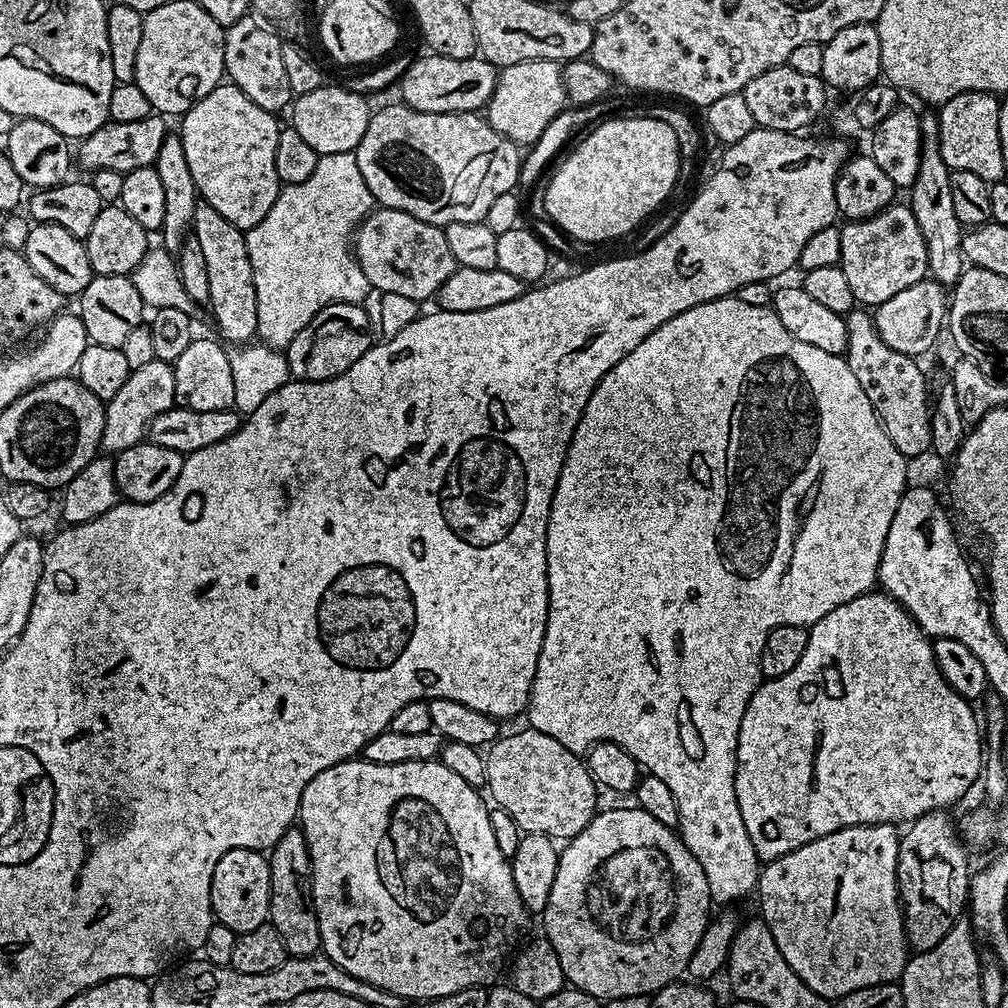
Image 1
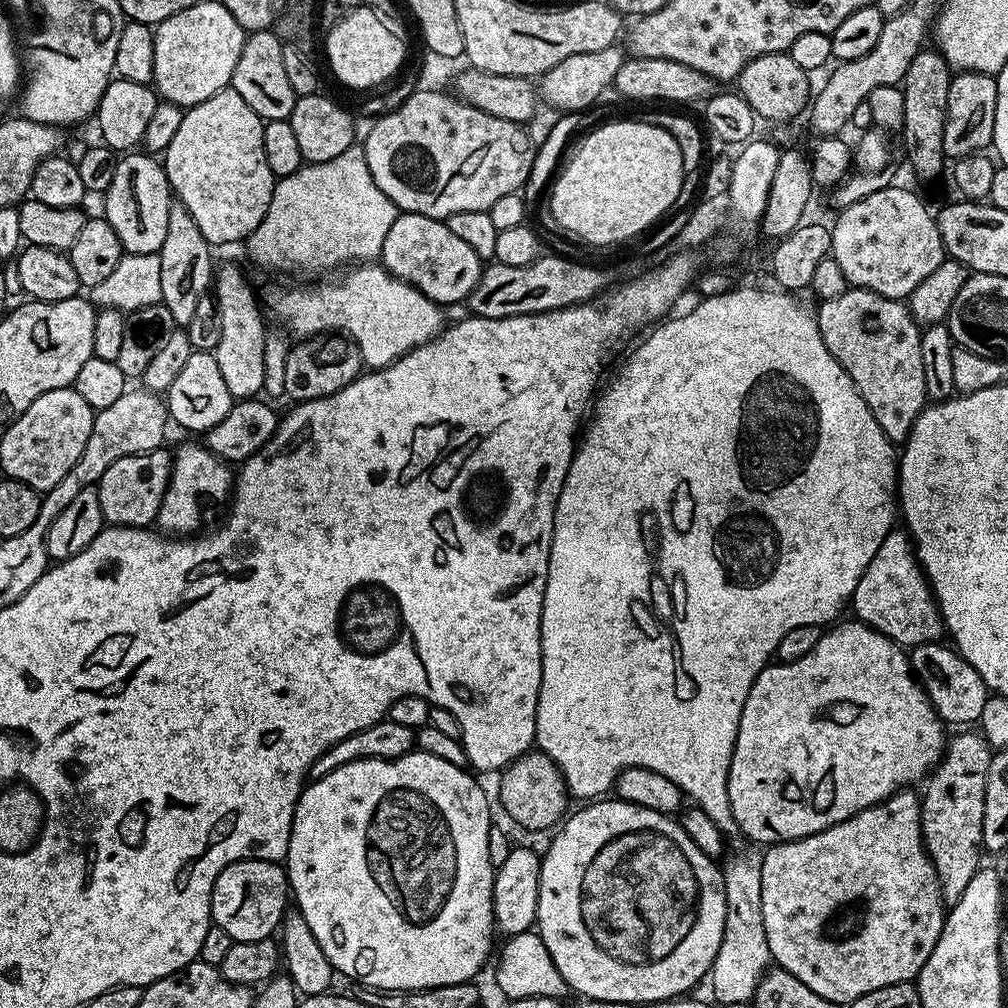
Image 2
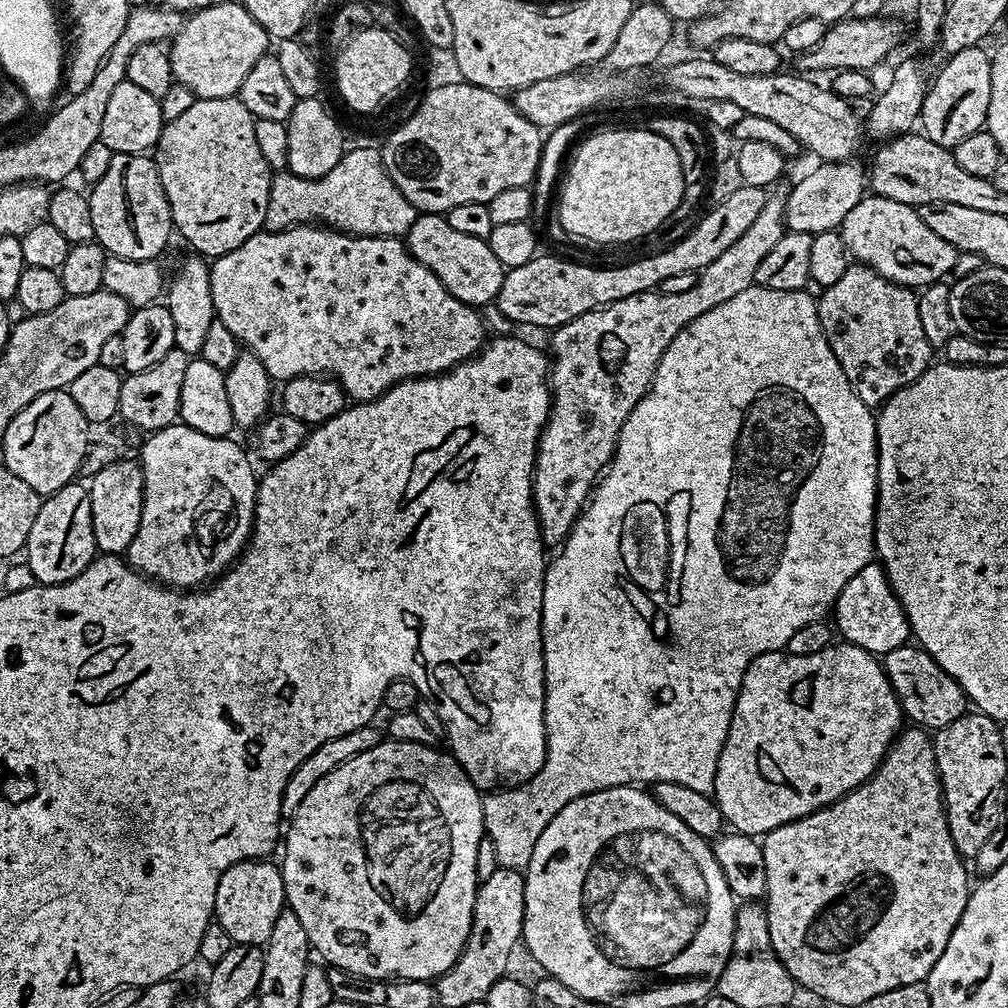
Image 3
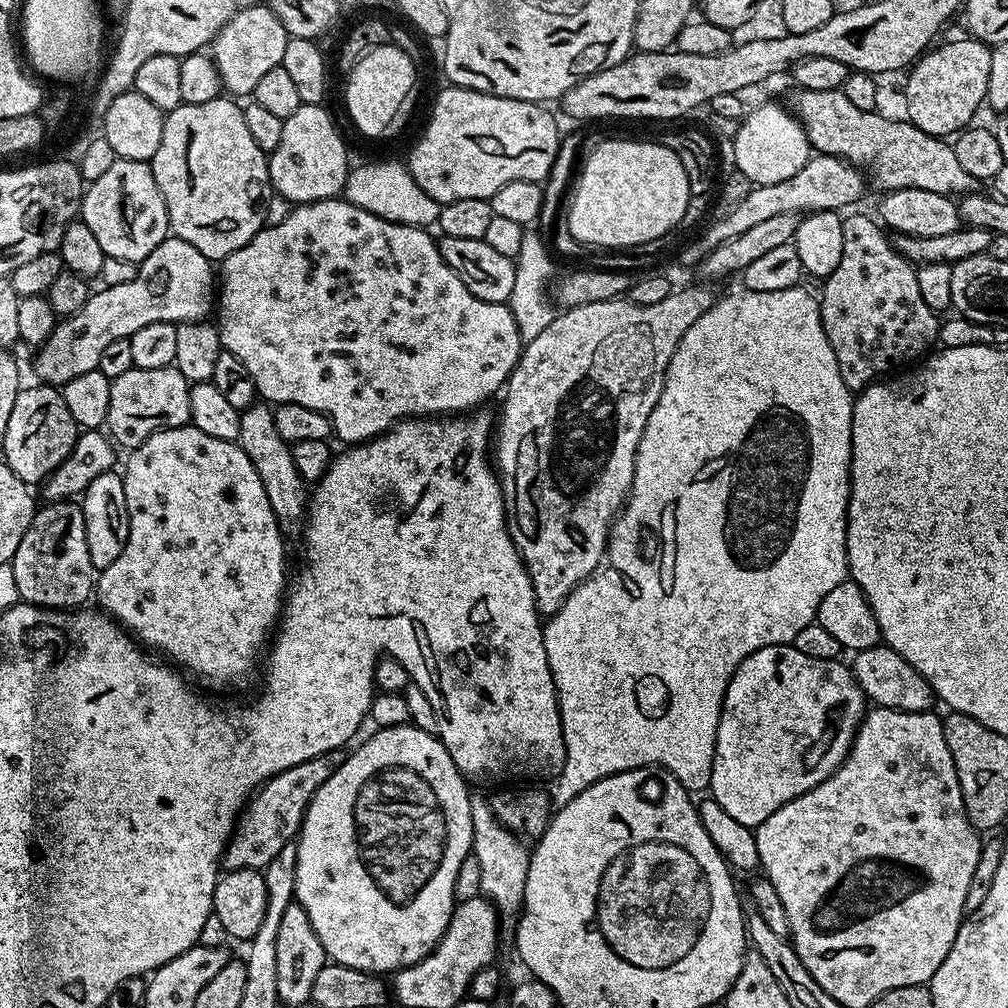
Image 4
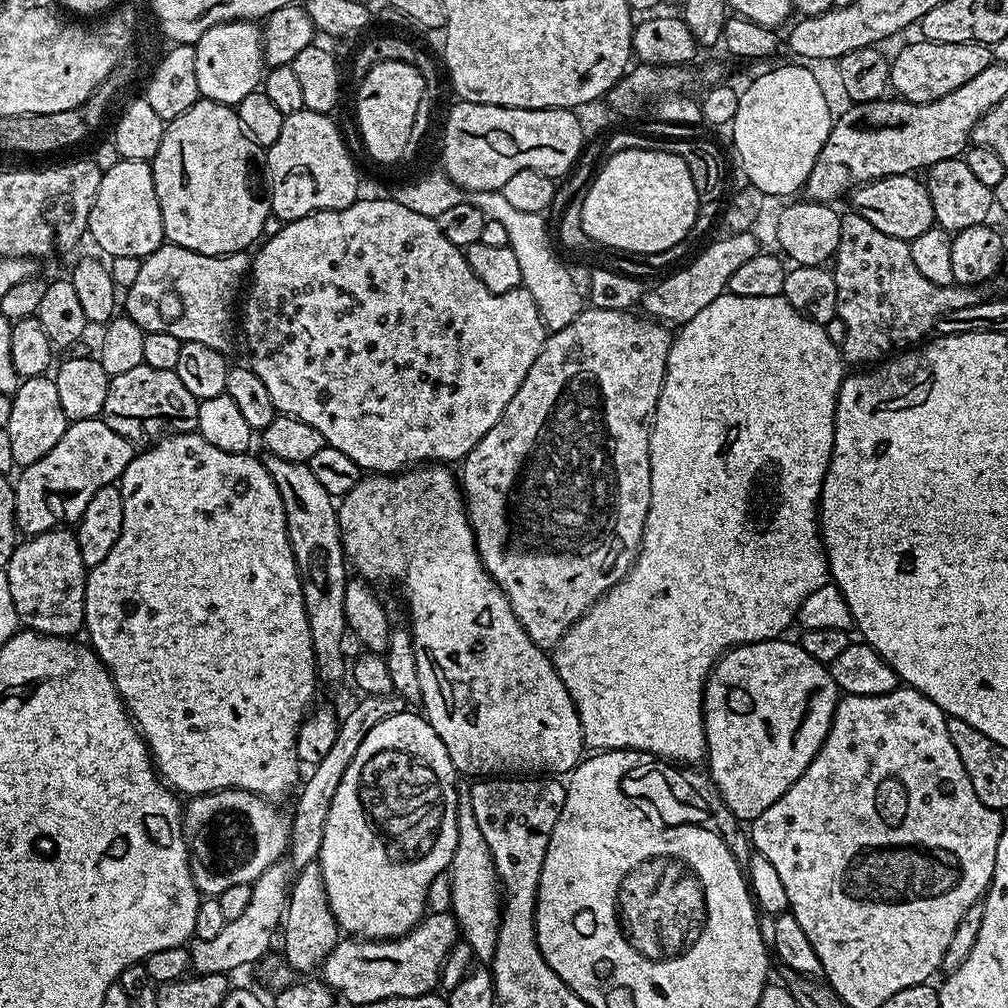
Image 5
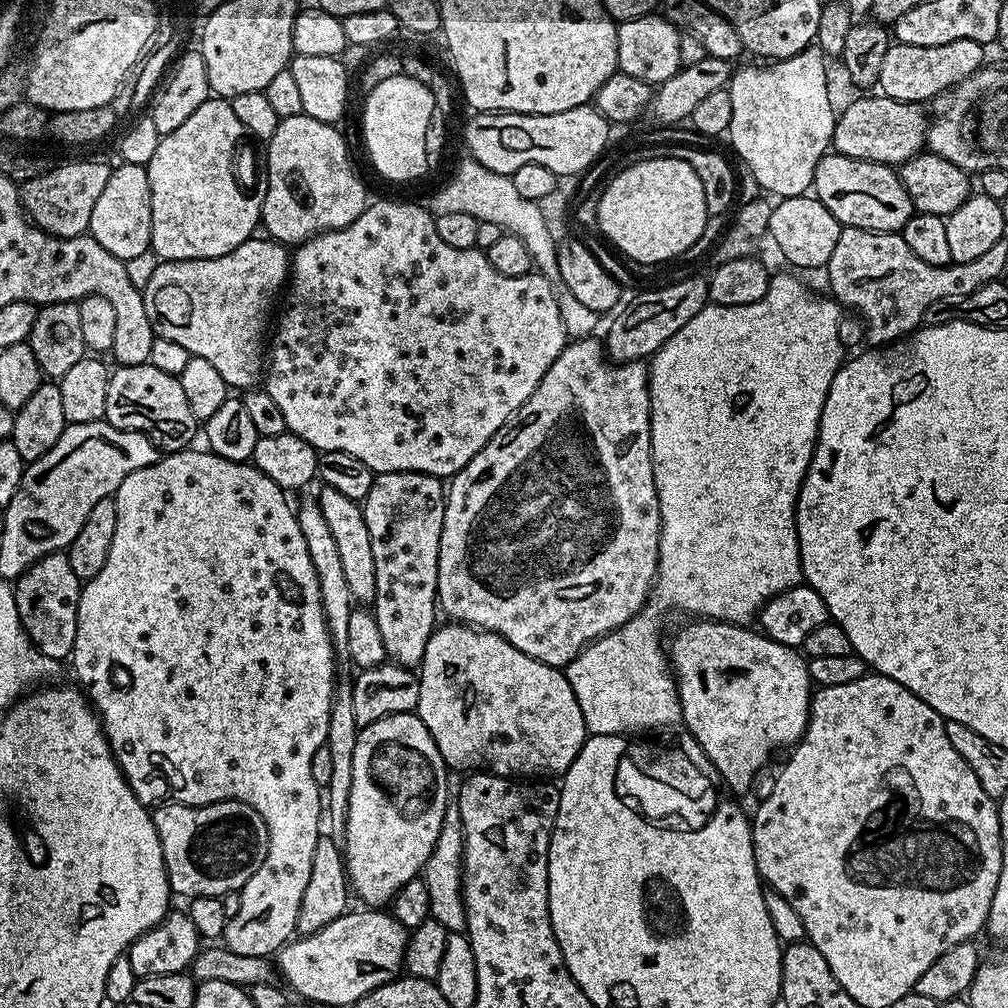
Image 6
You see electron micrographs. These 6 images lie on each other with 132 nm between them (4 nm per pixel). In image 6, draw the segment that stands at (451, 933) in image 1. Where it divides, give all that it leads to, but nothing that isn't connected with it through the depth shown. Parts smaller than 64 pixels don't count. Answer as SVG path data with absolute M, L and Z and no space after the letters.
M415 711L387 716L361 727L354 746L354 782L350 782L346 867L351 891L368 903L365 905L391 905L398 890L406 886L406 882L417 879L433 859L432 851L440 840L448 804L450 808L448 775L450 769L444 763L436 740Z

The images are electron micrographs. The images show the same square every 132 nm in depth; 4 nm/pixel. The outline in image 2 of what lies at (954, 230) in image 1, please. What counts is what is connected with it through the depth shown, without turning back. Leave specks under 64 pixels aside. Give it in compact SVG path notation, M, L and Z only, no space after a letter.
M922 50L916 55L902 81L904 148L908 151L909 166L924 180L932 180L946 172L942 134L946 130L946 106L950 102L950 82L954 75L940 51L928 51Z

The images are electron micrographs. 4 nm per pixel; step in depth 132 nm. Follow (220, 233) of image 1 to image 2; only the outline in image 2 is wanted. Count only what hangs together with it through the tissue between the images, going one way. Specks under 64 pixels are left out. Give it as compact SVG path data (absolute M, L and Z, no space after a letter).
M224 264L221 268L219 265L214 272L214 295L218 319L222 322L214 355L218 370L222 370L226 390L230 390L233 401L259 397L264 386L264 351L269 333L264 332L265 313L258 301L258 294L248 285L238 265Z

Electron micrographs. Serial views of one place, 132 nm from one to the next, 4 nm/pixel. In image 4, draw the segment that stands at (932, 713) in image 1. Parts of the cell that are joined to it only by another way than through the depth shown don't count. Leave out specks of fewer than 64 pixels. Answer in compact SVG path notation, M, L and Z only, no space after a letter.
M775 644L750 654L750 658L740 663L738 670L730 678L730 686L726 686L722 714L718 722L710 796L711 799L718 802L718 806L722 806L722 810L726 810L726 814L730 814L730 818L742 822L742 826L756 829L762 822L766 822L766 818L770 818L770 814L774 814L774 810L778 810L786 802L790 802L796 796L806 794L814 786L830 778L830 774L834 774L841 762L848 757L848 752L852 748L852 739L856 737L856 732L860 729L860 722L864 719L866 697L864 691L858 686L851 667L847 663L840 663L839 659L809 658L806 654L802 654L802 650L792 647L791 644Z

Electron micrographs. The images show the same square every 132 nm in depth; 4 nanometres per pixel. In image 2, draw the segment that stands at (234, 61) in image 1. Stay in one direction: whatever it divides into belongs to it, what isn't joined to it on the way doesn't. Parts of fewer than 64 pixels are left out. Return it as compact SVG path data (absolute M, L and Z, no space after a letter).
M275 31L254 32L245 39L238 66L234 66L230 87L242 94L242 102L265 122L289 119L298 99L294 86L290 86L290 77L286 75L286 62L282 62L284 50L285 45Z

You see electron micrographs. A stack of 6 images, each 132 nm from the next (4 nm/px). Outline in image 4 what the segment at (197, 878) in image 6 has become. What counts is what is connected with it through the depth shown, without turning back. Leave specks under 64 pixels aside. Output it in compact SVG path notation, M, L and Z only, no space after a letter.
M332 748L328 752L318 754L314 758L306 758L306 762L298 762L298 766L290 766L290 770L282 770L282 774L272 776L265 784L260 785L252 793L252 799L244 806L238 821L238 827L232 832L222 857L222 864L229 872L243 868L264 869L275 858L282 846L293 843L299 830L300 823L308 809L308 803L314 794L338 770L346 755L344 748Z

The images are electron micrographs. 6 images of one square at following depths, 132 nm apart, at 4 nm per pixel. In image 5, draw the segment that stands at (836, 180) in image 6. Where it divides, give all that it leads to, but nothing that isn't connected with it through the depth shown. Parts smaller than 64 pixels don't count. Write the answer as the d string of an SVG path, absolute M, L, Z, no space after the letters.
M912 174L887 176L881 180L862 184L852 189L850 199L852 199L851 211L866 218L866 222L882 230L882 234L890 234L899 240L914 240L934 224L934 206L930 206L930 194L926 190L923 179Z

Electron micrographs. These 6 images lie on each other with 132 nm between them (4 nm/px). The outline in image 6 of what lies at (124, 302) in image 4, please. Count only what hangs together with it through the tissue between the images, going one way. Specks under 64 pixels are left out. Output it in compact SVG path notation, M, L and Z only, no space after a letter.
M253 238L242 242L242 246L238 246L234 250L230 250L230 254L222 254L218 258L206 258L205 260L166 260L157 263L154 274L150 274L150 282L146 282L143 288L144 301L146 302L146 318L150 318L150 326L156 331L157 336L162 338L170 338L170 342L178 342L178 346L188 352L189 356L197 356L198 358L206 358L206 362L211 362L214 370L218 370L218 374L222 374L222 378L228 383L229 389L247 390L255 388L261 383L262 373L266 368L266 332L264 336L264 316L268 316L272 312L272 303L276 300L276 295L285 291L290 275L290 252L285 245L279 240L271 238Z

